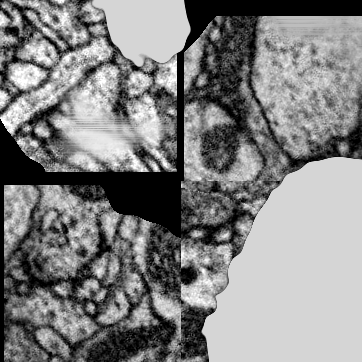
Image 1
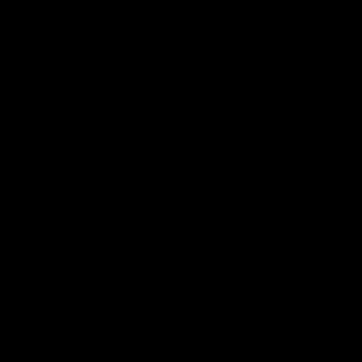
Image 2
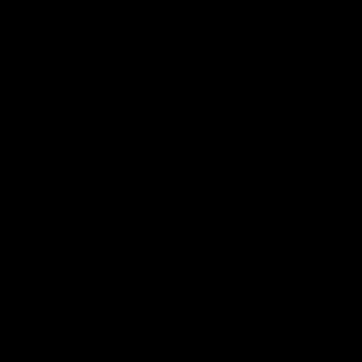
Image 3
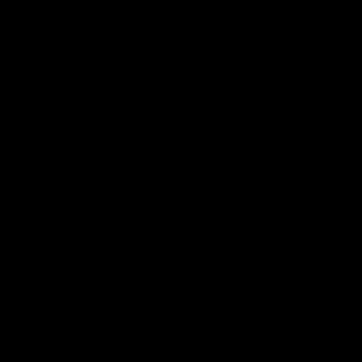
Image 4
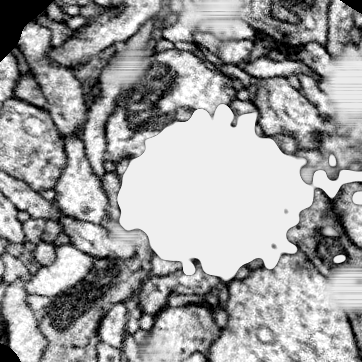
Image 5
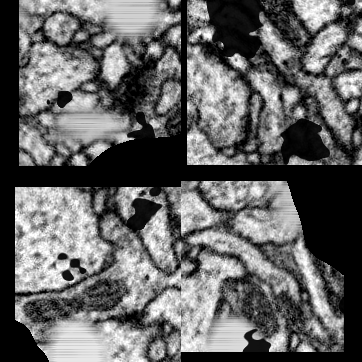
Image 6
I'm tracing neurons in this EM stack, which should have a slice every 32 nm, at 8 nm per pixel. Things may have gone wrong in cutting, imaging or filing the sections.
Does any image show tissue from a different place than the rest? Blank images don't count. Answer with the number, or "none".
none

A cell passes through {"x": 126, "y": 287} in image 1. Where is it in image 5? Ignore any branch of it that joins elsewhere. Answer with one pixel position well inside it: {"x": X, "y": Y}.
{"x": 109, "y": 360}

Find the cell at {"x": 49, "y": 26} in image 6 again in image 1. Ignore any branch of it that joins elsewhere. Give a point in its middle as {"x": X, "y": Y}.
{"x": 137, "y": 84}

